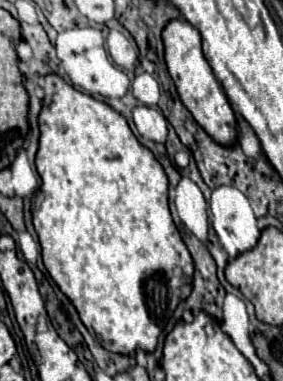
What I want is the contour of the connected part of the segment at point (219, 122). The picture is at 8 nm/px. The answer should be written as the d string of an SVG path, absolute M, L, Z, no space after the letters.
M172 20L164 28L162 38L164 38L164 48L166 48L168 72L176 84L182 104L190 110L194 120L212 136L212 140L218 140L218 144L238 144L240 132L238 132L236 116L228 104L228 98L226 98L222 86L218 84L218 80L214 76L214 70L210 68L210 64L202 52L200 32L188 22Z

